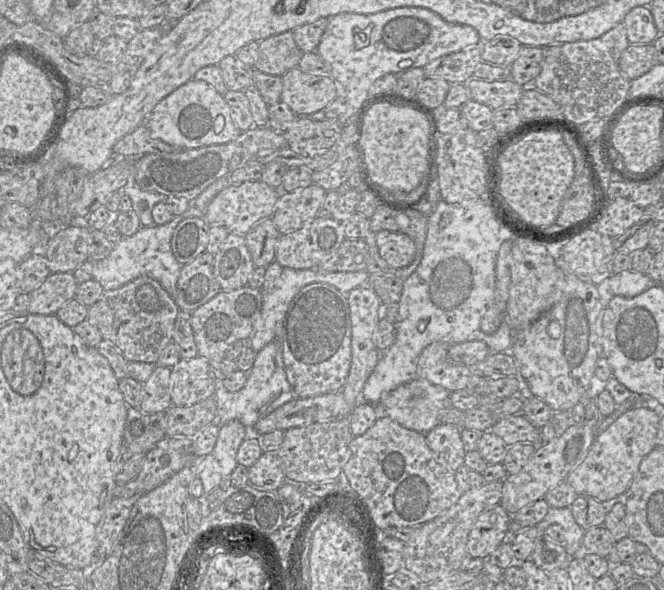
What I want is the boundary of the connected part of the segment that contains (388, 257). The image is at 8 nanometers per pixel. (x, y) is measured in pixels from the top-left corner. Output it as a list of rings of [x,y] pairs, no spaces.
[[[381,231],[376,233],[376,243],[381,257],[395,269],[409,267],[415,259],[416,245],[406,234]]]

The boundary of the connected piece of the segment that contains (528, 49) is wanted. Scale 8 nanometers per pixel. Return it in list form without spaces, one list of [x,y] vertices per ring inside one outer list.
[[[522,46],[516,60],[511,64],[511,79],[523,86],[532,86],[533,80],[542,68],[544,49],[534,46]]]

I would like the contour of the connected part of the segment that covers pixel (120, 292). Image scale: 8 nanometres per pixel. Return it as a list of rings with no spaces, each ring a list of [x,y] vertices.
[[[140,276],[118,289],[105,291],[95,304],[88,307],[87,321],[97,327],[103,339],[114,344],[130,362],[157,364],[162,351],[173,340],[179,311],[174,298],[159,282],[148,276]]]

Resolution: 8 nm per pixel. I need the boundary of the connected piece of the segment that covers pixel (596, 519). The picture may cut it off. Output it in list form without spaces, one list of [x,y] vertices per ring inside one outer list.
[[[577,495],[570,509],[577,524],[583,530],[589,530],[604,524],[607,513],[619,499],[600,502],[588,495]]]

